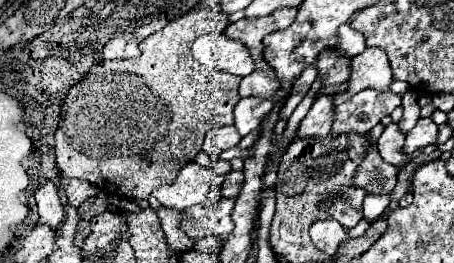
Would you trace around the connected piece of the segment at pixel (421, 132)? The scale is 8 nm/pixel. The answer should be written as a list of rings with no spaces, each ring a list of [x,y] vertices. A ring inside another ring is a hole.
[[[420,118],[416,128],[412,128],[412,132],[408,132],[406,136],[404,152],[414,154],[416,150],[428,144],[436,144],[436,136],[438,136],[438,126],[432,122],[432,118]]]

